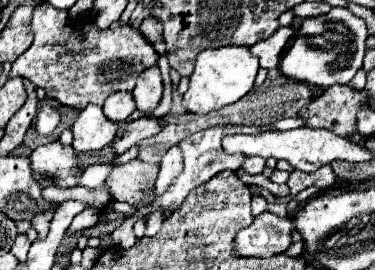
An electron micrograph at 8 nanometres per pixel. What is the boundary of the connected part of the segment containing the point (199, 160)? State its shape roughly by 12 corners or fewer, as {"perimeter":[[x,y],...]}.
{"perimeter":[[215,126],[185,138],[183,172],[151,212],[169,216],[189,192],[245,154],[227,154],[229,134],[261,134],[271,126]]}

